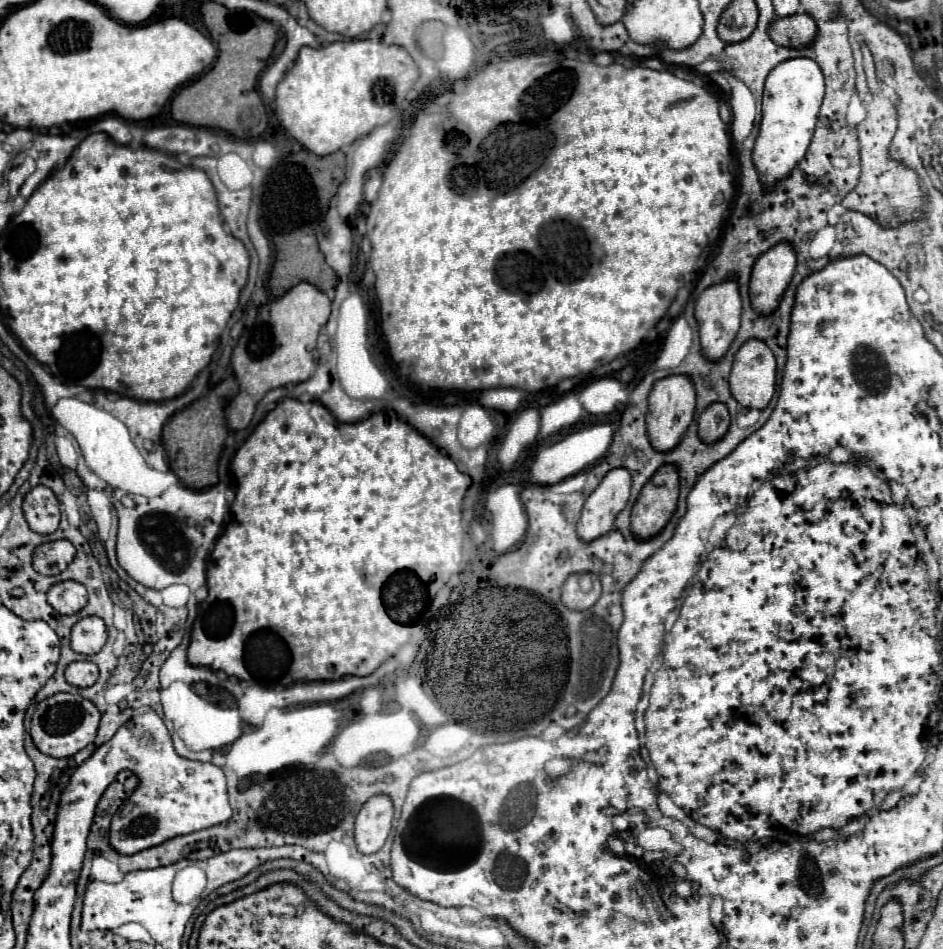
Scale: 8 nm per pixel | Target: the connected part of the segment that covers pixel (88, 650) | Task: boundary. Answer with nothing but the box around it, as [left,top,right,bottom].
[70,616,106,656]

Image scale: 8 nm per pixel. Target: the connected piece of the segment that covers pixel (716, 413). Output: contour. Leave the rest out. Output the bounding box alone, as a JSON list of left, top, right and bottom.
[698,404,730,444]

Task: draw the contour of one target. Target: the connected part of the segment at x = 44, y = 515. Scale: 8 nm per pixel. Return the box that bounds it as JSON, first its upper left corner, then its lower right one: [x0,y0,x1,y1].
[22,486,60,534]

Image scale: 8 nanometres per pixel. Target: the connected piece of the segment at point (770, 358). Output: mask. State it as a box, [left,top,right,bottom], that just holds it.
[730,340,776,410]

